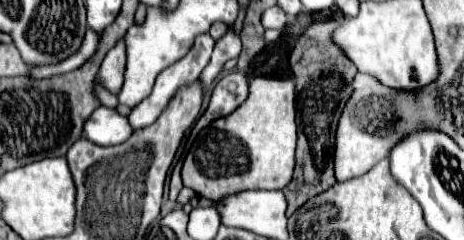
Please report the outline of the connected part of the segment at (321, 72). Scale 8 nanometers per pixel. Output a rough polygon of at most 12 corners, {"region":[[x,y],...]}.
{"region":[[313,22],[289,56],[297,92],[287,214],[331,188],[333,134],[357,68]]}

